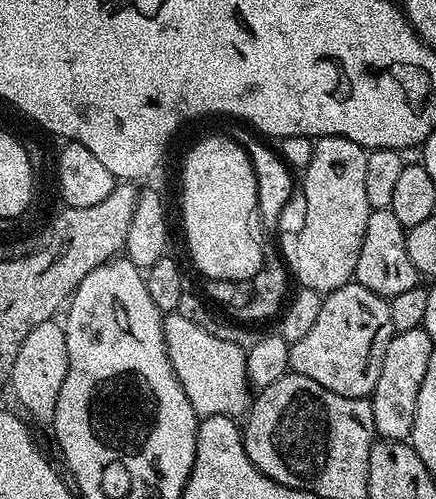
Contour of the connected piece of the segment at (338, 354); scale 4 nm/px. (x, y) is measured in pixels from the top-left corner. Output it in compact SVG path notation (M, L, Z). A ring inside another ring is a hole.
M349 282L324 296L322 314L318 314L314 327L289 347L288 366L291 371L310 378L310 382L318 382L318 386L334 394L342 394L346 398L368 398L374 386L378 386L378 374L382 374L382 358L386 358L386 346L393 335L388 300L366 290L366 286Z

